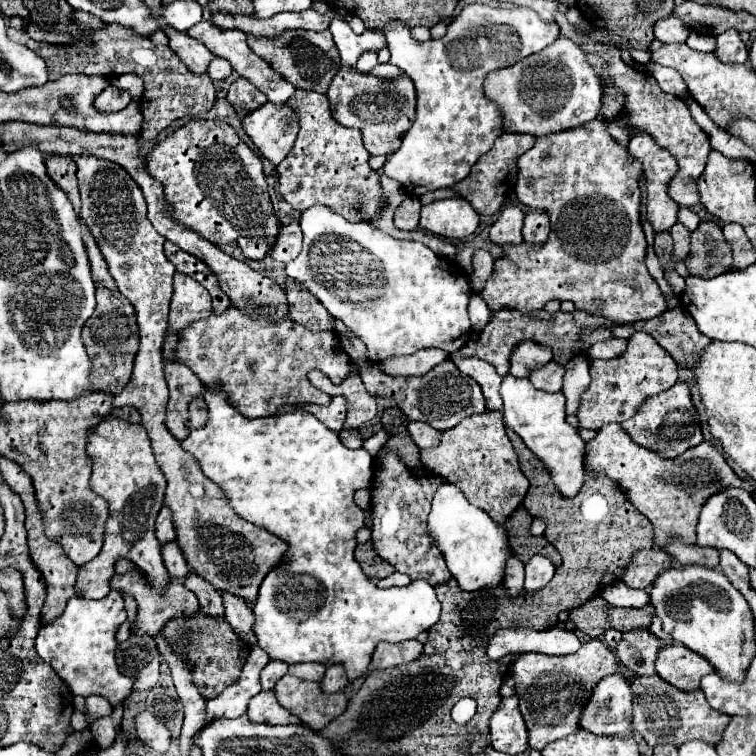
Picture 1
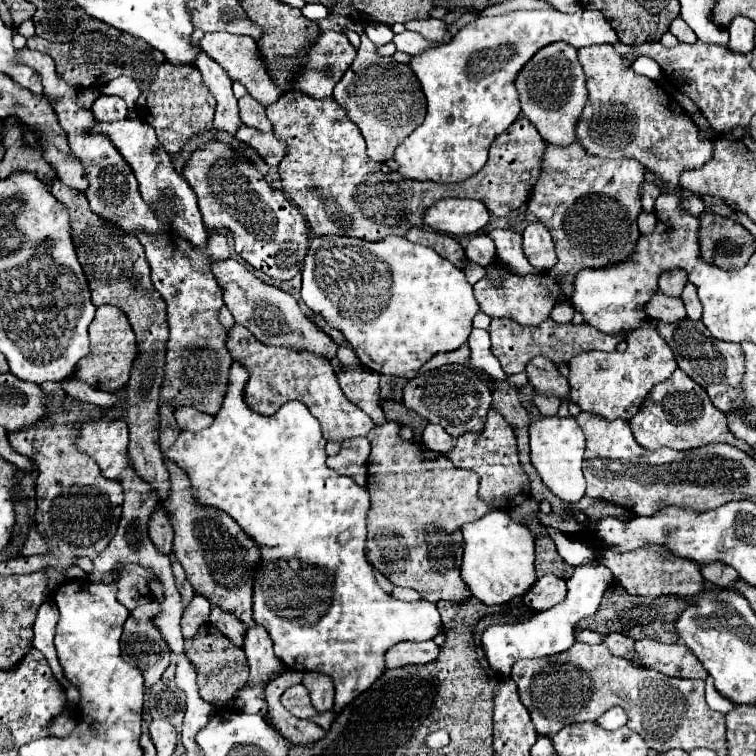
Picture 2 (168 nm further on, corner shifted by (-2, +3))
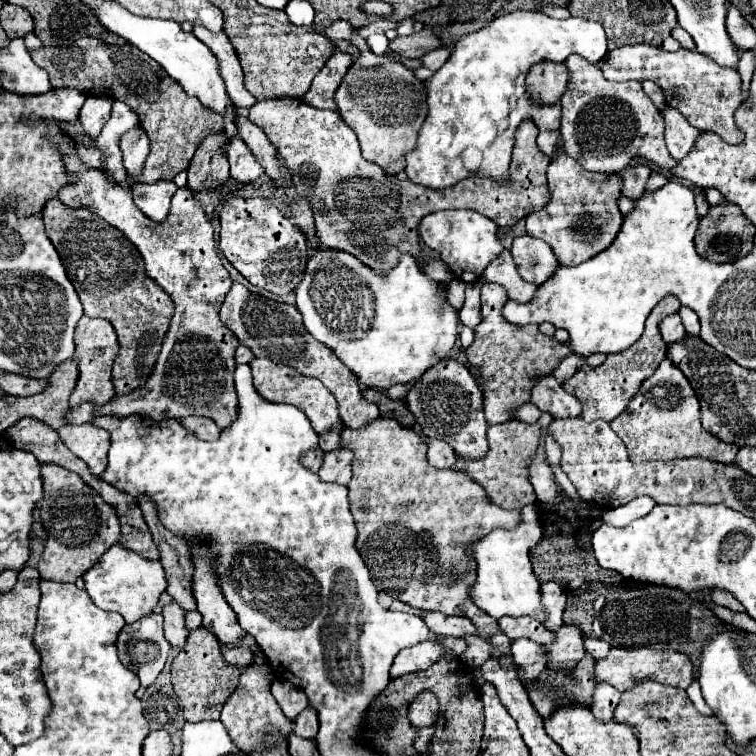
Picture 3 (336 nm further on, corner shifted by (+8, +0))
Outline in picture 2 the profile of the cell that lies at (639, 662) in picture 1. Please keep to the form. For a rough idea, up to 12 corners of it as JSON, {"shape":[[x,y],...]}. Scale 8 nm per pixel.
{"shape":[[625,634],[605,638],[613,656],[637,662],[635,642]]}

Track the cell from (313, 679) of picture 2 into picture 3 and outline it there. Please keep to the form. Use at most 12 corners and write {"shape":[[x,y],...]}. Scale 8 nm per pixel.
{"shape":[[313,707],[303,709],[295,719],[293,733],[315,739],[319,721]]}

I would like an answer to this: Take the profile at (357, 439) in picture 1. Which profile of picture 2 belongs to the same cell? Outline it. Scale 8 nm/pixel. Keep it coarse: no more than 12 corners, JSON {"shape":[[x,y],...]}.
{"shape":[[365,436],[343,440],[327,464],[359,486],[367,486]]}

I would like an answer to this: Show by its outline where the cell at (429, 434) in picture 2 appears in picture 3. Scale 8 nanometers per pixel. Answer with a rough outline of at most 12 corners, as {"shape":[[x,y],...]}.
{"shape":[[429,441],[427,459],[437,469],[453,469],[457,455],[449,443]]}

